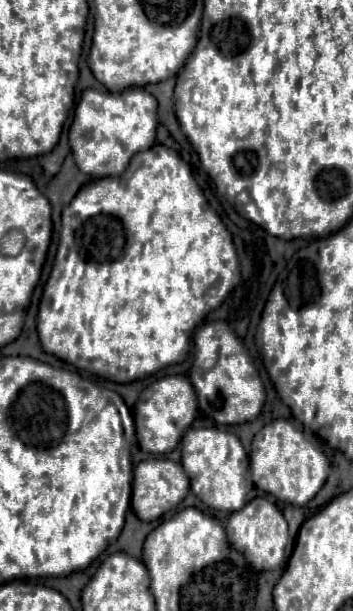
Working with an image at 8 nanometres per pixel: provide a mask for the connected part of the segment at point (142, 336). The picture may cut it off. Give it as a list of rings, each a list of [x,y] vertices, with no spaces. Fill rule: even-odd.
[[[153,145],[149,151],[137,153],[123,175],[95,179],[79,189],[62,213],[62,230],[53,265],[69,251],[79,253],[75,243],[77,228],[81,229],[79,251],[85,261],[95,265],[87,265],[79,295],[69,295],[67,291],[57,301],[53,299],[53,277],[49,277],[37,317],[39,341],[43,351],[65,363],[117,383],[131,383],[167,365],[181,363],[189,353],[195,329],[209,311],[223,303],[241,279],[231,233],[211,209],[189,165],[177,151],[165,145]]]

